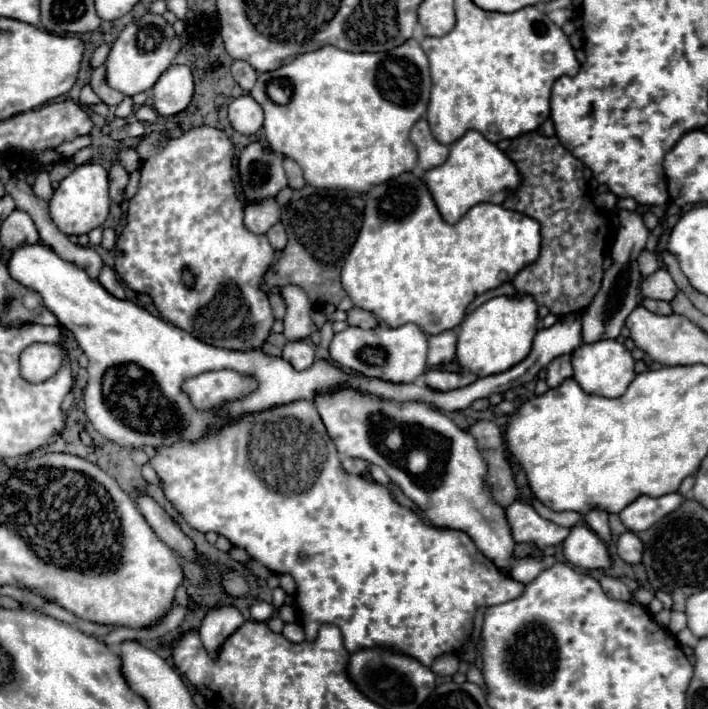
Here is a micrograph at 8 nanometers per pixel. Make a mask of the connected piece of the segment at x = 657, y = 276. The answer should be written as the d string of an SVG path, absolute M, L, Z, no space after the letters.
M659 268L655 274L651 274L641 284L641 294L647 298L655 298L655 300L671 302L677 292L679 292L679 288L665 268Z

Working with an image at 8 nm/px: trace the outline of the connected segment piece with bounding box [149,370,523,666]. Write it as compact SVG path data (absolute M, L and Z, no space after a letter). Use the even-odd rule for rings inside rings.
M211 370L211 372L203 372L197 374L193 378L187 378L181 386L181 390L189 396L191 406L195 410L201 412L211 412L215 414L215 424L209 426L209 430L195 442L189 440L177 440L171 446L159 446L155 448L155 456L149 458L149 464L153 466L153 470L157 472L159 484L167 496L167 500L175 506L175 510L185 518L185 522L189 526L193 526L199 532L217 532L221 536L225 536L233 546L241 546L245 548L257 562L261 562L263 566L267 566L273 574L291 574L297 582L297 612L299 612L299 622L305 628L305 636L307 640L315 640L319 626L329 622L341 628L341 636L343 636L343 644L349 652L357 652L359 648L371 648L371 646L389 646L397 652L409 654L413 658L417 658L421 664L431 666L433 660L445 652L455 652L463 646L463 642L471 636L473 632L473 616L477 612L477 608L481 606L493 606L493 604L501 604L507 600L513 600L515 596L519 596L519 592L523 592L523 584L515 582L513 578L507 578L499 572L499 568L495 568L495 564L491 564L491 560L487 560L473 544L473 540L459 530L437 530L431 526L425 526L409 508L397 504L389 490L377 482L369 482L369 478L363 476L351 476L347 472L343 472L339 456L335 452L335 446L331 444L331 438L327 436L327 430L323 428L323 422L319 420L319 412L315 412L315 406L309 400L295 400L289 404L281 404L281 406L273 406L261 412L251 412L251 414L243 414L239 418L229 418L227 414L223 414L225 404L235 402L235 400L243 400L245 396L249 396L251 392L257 390L257 380L245 374L239 374L235 370ZM299 554L307 554L307 560L299 560Z

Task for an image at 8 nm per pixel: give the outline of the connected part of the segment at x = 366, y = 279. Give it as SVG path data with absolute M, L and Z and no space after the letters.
M403 174L403 176L397 176L395 180L387 182L387 184L381 184L379 188L371 188L371 192L367 192L365 196L365 216L363 216L363 226L361 226L361 232L357 236L357 242L353 244L347 260L345 260L345 266L341 270L341 284L347 292L347 296L351 298L353 306L361 308L361 310L367 310L371 314L377 316L377 320L385 322L387 326L391 328L397 328L397 326L403 326L403 324L419 324L423 328L423 332L427 334L439 334L439 332L445 332L445 330L451 330L455 326L461 324L463 316L465 316L465 310L467 306L481 294L489 292L489 290L495 290L499 288L501 284L505 282L511 282L515 272L519 272L521 268L525 268L527 264L535 262L537 256L539 256L539 244L541 244L541 236L539 236L539 222L521 214L521 212L515 212L515 210L507 210L503 206L497 206L497 204L489 204L489 202L483 202L483 204L475 204L473 208L467 210L467 214L457 222L457 224L447 224L441 214L437 212L437 206L427 190L427 186L423 184L421 176L419 174Z

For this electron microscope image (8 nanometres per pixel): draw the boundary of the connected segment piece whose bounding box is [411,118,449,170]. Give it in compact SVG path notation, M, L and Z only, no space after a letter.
M421 118L421 120L411 128L411 142L413 142L415 148L417 148L419 168L421 168L421 170L431 170L431 168L443 164L443 160L447 160L449 146L443 146L443 144L439 144L439 142L433 138L427 120Z

